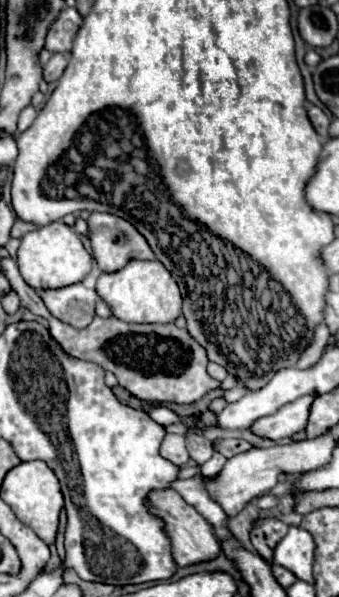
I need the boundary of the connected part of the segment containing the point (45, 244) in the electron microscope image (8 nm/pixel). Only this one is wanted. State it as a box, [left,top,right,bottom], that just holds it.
[16,222,92,292]

